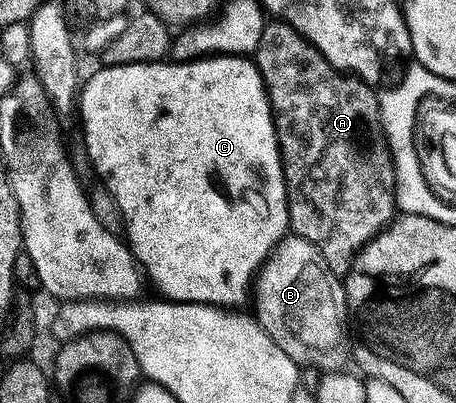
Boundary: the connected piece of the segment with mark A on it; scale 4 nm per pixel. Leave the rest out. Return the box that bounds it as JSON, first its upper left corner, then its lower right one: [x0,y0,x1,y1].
[255,23,399,275]

